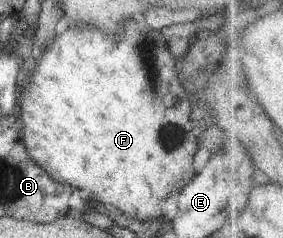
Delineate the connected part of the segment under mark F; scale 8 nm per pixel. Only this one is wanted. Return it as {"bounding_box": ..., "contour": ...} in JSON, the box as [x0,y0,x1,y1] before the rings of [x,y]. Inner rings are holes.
{"bounding_box":[16,18,202,222],"contour":[[[138,18],[124,22],[121,31],[115,36],[103,34],[98,28],[88,24],[75,26],[72,24],[67,31],[58,35],[52,44],[47,45],[46,50],[36,61],[34,75],[28,79],[28,85],[24,87],[24,93],[18,103],[19,111],[16,114],[23,123],[23,140],[28,153],[53,180],[65,186],[72,186],[74,189],[86,189],[94,201],[119,209],[123,214],[134,216],[143,222],[163,218],[158,206],[160,201],[169,197],[172,191],[180,190],[195,175],[202,160],[201,139],[191,118],[191,103],[178,79],[178,69],[175,67],[178,60],[170,55],[167,40],[168,38],[162,37],[159,31],[146,26]]]}

